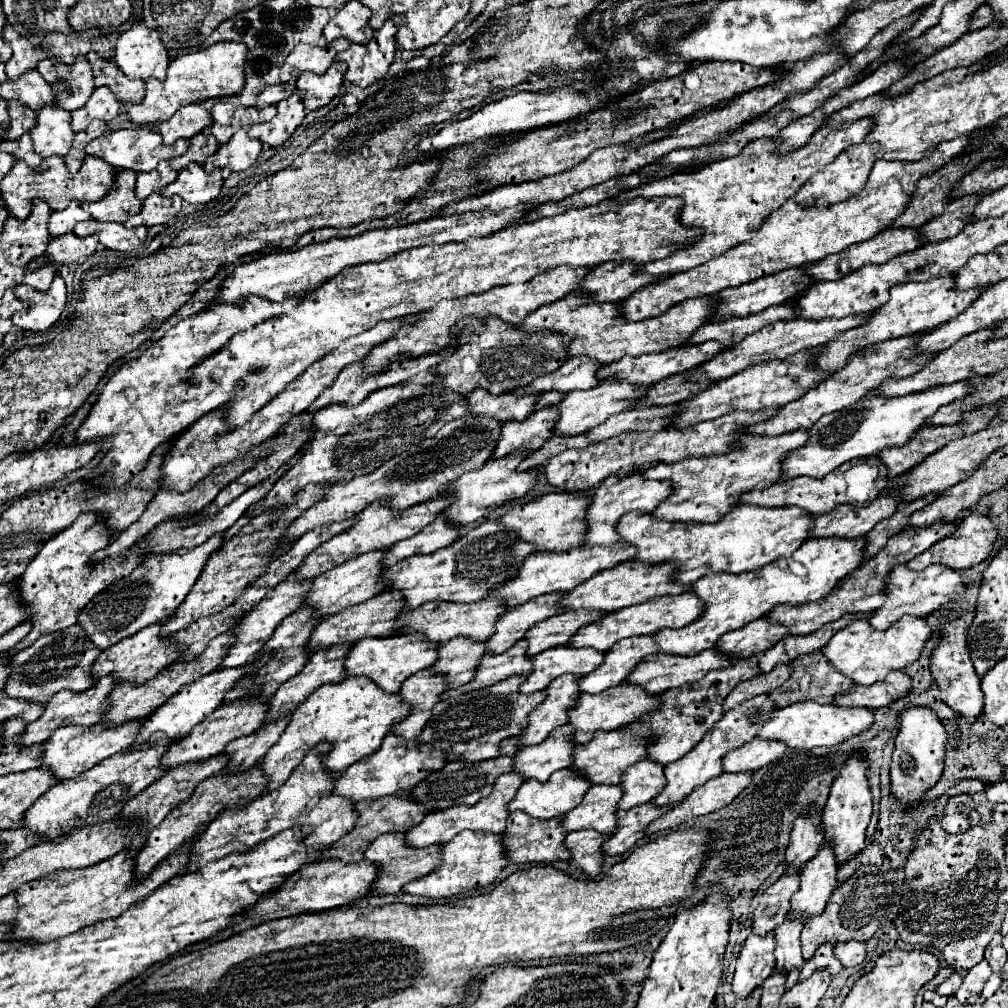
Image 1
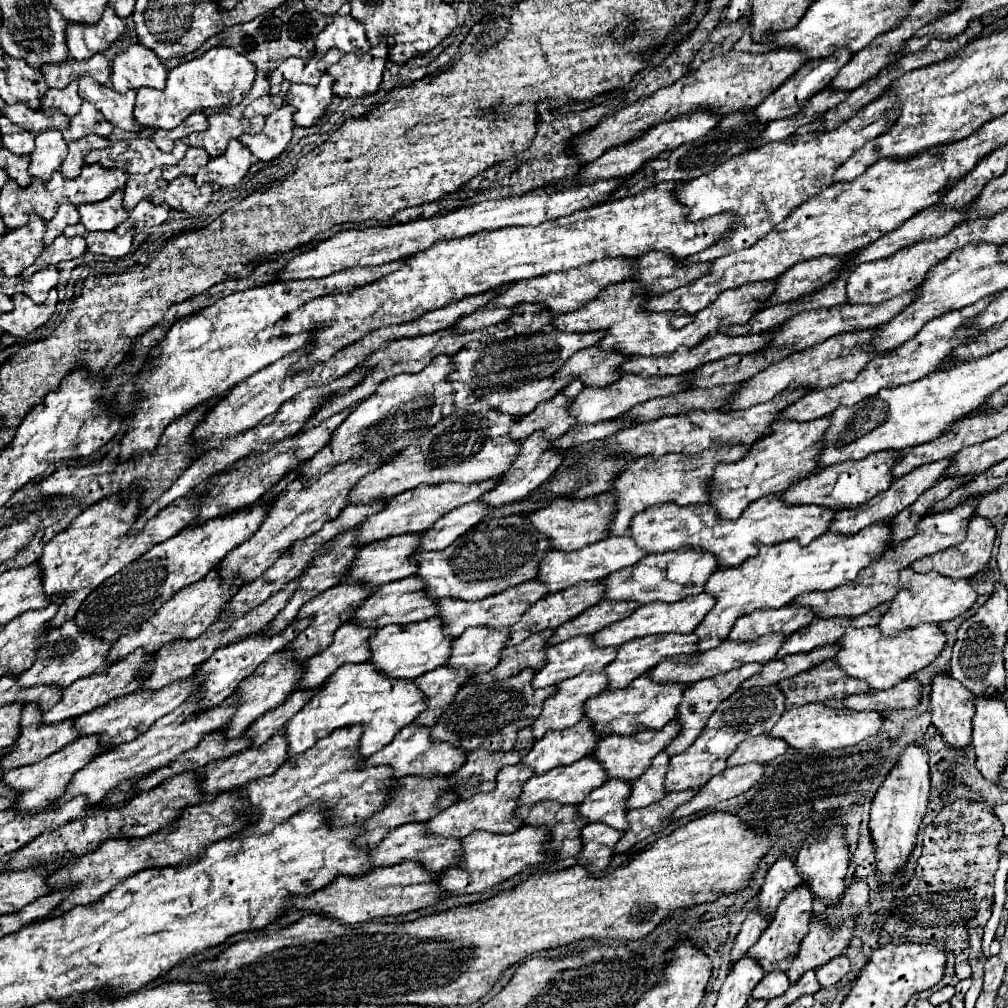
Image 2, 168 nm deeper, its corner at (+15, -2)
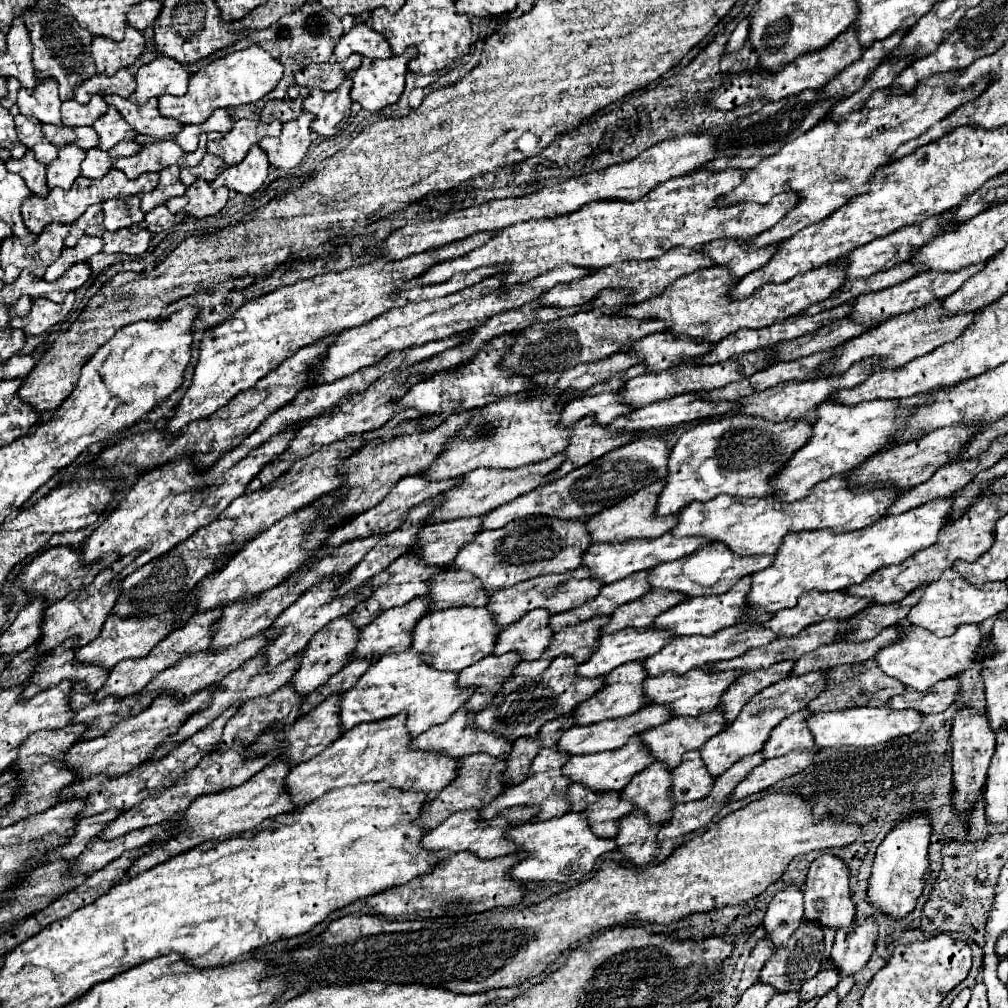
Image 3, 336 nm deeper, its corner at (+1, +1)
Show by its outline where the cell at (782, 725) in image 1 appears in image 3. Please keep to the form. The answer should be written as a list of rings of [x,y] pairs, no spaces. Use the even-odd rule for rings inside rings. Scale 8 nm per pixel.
[[[853,707],[845,711],[829,711],[829,713],[815,713],[809,717],[807,725],[815,737],[817,747],[841,747],[841,745],[851,745],[851,747],[873,747],[879,743],[887,743],[895,737],[901,735],[911,735],[919,729],[921,725],[921,713],[919,711],[897,711],[889,707]]]

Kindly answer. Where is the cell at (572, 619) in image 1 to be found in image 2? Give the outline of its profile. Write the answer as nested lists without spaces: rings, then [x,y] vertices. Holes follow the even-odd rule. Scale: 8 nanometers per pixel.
[[[601,600],[601,604],[595,604],[593,608],[587,608],[585,612],[581,612],[581,616],[575,616],[573,620],[569,620],[569,624],[561,624],[561,628],[553,630],[553,640],[549,640],[551,644],[559,644],[565,642],[569,638],[575,636],[583,636],[583,634],[595,634],[601,628],[623,620],[629,616],[629,612],[633,612],[639,604],[633,602],[613,602],[613,600]]]

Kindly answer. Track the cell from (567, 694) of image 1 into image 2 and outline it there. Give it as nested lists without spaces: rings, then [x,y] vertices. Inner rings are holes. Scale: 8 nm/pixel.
[[[585,672],[581,676],[573,676],[573,678],[563,680],[561,684],[557,684],[557,692],[553,696],[549,696],[549,700],[545,700],[541,716],[531,724],[533,736],[541,738],[549,730],[563,730],[563,728],[575,726],[583,718],[583,704],[585,704],[585,700],[591,698],[591,696],[597,696],[599,692],[603,692],[605,686],[607,686],[605,672],[595,672],[595,674]]]

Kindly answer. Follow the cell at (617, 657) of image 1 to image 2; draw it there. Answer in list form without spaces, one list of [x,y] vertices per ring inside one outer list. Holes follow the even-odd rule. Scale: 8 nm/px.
[[[661,634],[661,636],[647,636],[647,638],[637,638],[637,640],[625,642],[623,646],[619,646],[619,652],[617,652],[613,664],[605,666],[605,674],[609,680],[607,688],[609,690],[625,688],[625,684],[629,684],[637,676],[645,674],[649,668],[657,666],[663,658],[673,658],[673,656],[681,656],[681,654],[695,654],[697,652],[695,644],[697,644],[695,634]]]

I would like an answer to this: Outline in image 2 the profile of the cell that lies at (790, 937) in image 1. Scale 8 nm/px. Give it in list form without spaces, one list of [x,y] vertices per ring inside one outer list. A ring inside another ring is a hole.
[[[767,972],[763,980],[753,988],[753,998],[771,1000],[775,996],[781,996],[787,988],[789,988],[789,978],[785,972]]]

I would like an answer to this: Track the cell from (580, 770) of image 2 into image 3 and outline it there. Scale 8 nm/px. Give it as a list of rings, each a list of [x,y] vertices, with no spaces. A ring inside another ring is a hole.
[[[635,735],[627,741],[627,745],[619,747],[619,749],[571,757],[563,767],[563,775],[567,775],[571,781],[581,781],[585,787],[589,787],[593,791],[621,791],[635,773],[641,773],[653,761],[655,761],[655,757],[649,753],[649,749],[639,739],[639,735]]]

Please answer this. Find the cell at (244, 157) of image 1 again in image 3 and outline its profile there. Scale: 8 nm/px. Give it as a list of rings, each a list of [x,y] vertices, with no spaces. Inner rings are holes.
[[[253,145],[239,165],[227,167],[223,173],[219,173],[219,177],[211,185],[215,185],[215,187],[225,185],[235,193],[251,195],[265,183],[267,169],[269,169],[267,153],[263,153],[263,149],[259,149],[259,145]]]

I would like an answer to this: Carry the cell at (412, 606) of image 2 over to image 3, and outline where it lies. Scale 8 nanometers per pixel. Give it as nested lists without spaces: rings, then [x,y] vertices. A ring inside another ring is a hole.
[[[449,567],[443,573],[433,577],[431,581],[431,593],[433,599],[431,611],[449,609],[449,607],[485,607],[489,603],[489,595],[483,589],[483,583],[479,577],[471,577],[471,573],[459,573],[457,569]]]

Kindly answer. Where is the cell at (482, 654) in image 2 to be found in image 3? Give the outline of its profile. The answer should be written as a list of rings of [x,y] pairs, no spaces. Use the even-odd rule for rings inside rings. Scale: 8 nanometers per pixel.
[[[535,609],[527,613],[523,621],[505,627],[497,639],[493,655],[517,651],[523,659],[539,659],[553,637],[553,631],[547,625],[549,617],[551,613],[547,613],[547,609]]]

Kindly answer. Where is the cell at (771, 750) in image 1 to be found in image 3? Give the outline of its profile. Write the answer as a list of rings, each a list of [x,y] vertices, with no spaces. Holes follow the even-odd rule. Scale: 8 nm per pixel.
[[[803,709],[799,713],[793,713],[791,717],[783,719],[779,727],[773,729],[769,741],[763,747],[763,755],[765,759],[771,757],[779,757],[785,755],[789,751],[803,751],[803,749],[811,749],[815,745],[815,739],[811,735],[811,731],[807,729],[807,717],[811,717],[813,711]]]

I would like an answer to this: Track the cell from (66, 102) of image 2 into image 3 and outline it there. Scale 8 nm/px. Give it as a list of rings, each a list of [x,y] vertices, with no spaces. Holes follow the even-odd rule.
[[[101,95],[91,97],[89,105],[81,105],[77,101],[65,101],[61,107],[61,115],[63,115],[63,125],[67,127],[83,127],[83,125],[93,125],[99,117],[103,117],[103,113],[107,113],[107,103],[103,101]]]

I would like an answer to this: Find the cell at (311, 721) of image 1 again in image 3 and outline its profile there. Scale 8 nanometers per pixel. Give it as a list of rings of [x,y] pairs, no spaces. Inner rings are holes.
[[[407,649],[403,653],[383,655],[361,679],[359,683],[343,693],[341,701],[341,725],[343,729],[351,729],[359,723],[379,721],[385,717],[399,715],[407,711],[407,729],[413,737],[423,731],[439,725],[451,717],[463,703],[471,697],[475,689],[457,685],[457,673],[445,673],[439,669],[431,669],[415,649]]]

